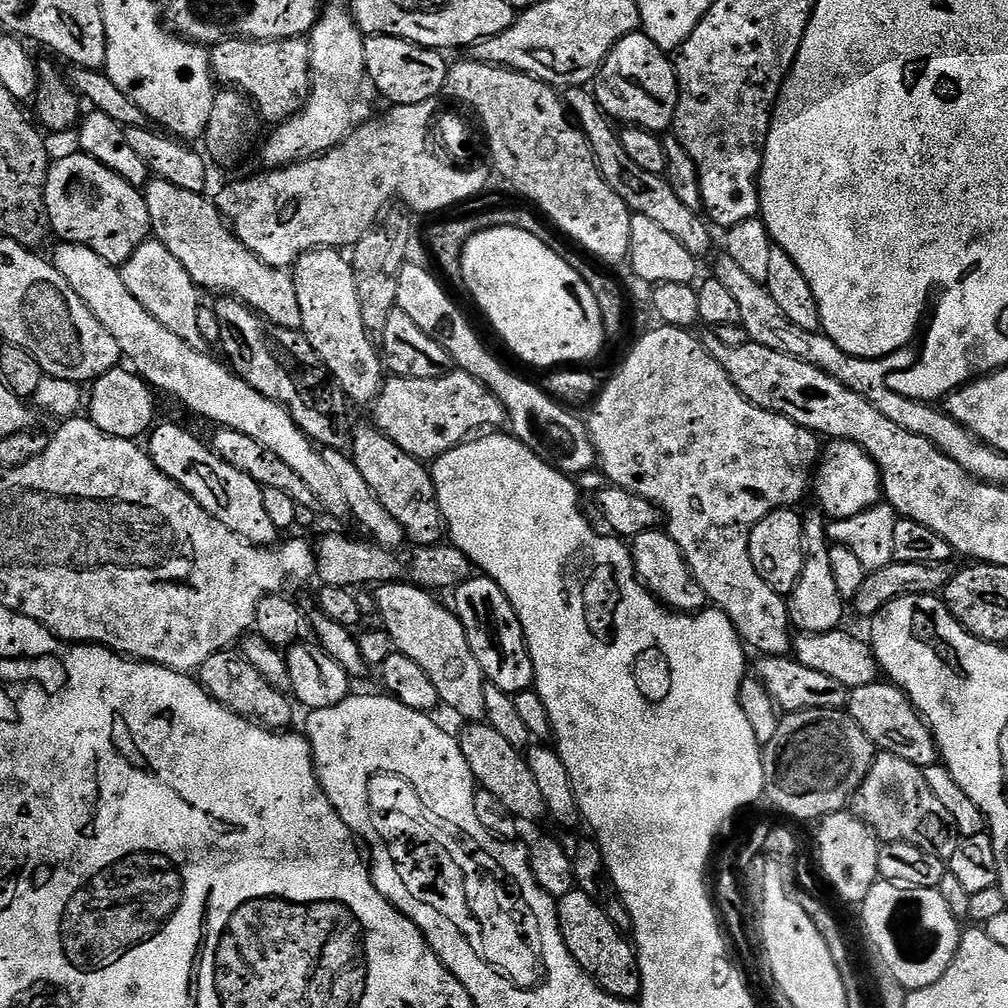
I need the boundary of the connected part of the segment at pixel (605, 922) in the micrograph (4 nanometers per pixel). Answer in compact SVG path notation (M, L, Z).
M573 890L570 894L559 897L556 913L560 919L562 938L586 975L611 996L635 1001L640 994L638 953L633 941L617 928L615 922L604 912L604 907L585 892Z

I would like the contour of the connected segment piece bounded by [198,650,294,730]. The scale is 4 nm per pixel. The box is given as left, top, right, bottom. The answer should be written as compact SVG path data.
M236 650L216 652L198 669L198 679L222 706L269 730L284 730L292 720L294 704L285 693L274 690L244 655Z

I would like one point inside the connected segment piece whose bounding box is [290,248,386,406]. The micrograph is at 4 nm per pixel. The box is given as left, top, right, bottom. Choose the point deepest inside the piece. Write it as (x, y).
(323, 278)

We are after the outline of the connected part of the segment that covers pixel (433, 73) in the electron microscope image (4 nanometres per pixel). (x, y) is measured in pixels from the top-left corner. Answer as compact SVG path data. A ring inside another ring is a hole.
M369 36L364 42L364 70L367 79L385 96L389 105L417 104L427 100L436 100L440 91L445 91L448 82L449 61L444 61L439 51L434 48L423 48L409 40L393 36Z

